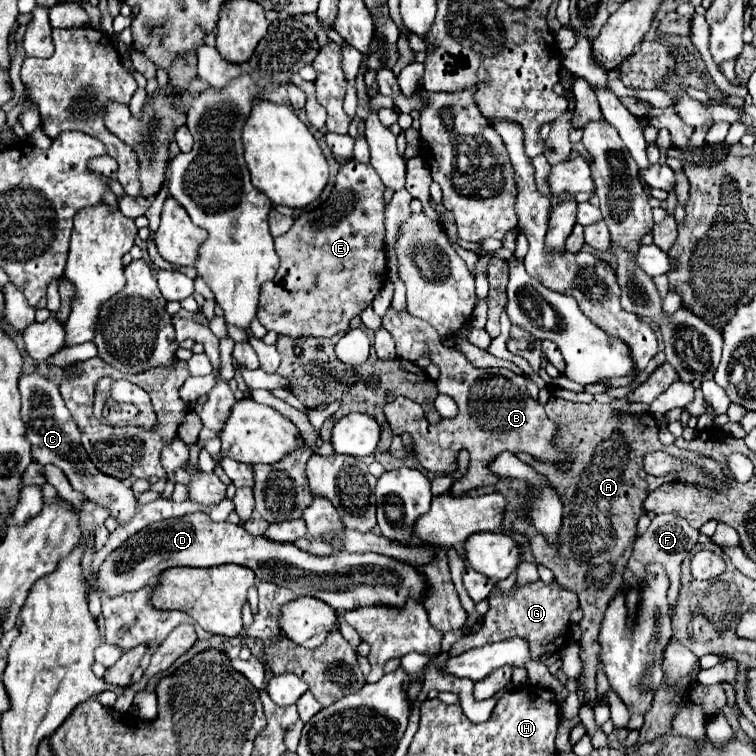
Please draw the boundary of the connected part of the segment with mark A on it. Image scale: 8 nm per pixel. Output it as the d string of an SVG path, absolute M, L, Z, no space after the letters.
M558 398L556 404L548 404L546 406L546 414L552 422L556 422L558 428L558 436L556 440L556 448L566 448L566 452L570 452L570 466L568 470L560 470L558 466L550 466L546 460L536 460L532 454L516 454L520 460L524 460L526 464L530 464L534 470L538 470L540 474L544 474L550 484L558 490L560 498L564 500L564 548L548 548L548 542L544 542L544 538L538 532L532 532L532 528L528 528L528 524L524 524L520 520L518 514L518 506L520 506L520 498L518 494L522 492L522 484L520 482L510 482L510 480L498 480L492 486L486 488L476 488L470 494L472 496L480 496L480 494L494 494L500 492L502 496L506 496L506 512L504 512L504 528L510 530L514 528L516 532L524 532L530 540L532 552L536 556L538 564L544 564L546 568L550 568L556 576L556 582L560 582L562 588L568 588L572 592L578 594L580 598L580 610L584 612L582 620L580 620L580 628L582 628L582 638L580 638L580 660L582 660L582 672L576 678L576 692L582 704L588 704L590 708L596 706L596 666L598 666L598 632L600 632L600 624L604 620L604 612L610 604L610 600L616 596L618 580L612 580L612 584L608 584L608 588L604 588L604 592L600 592L600 588L592 586L592 580L588 580L588 568L592 568L592 564L602 564L602 560L608 560L612 564L616 564L616 574L622 574L628 556L632 552L632 544L634 544L634 534L636 534L636 522L638 518L644 514L644 498L648 496L650 490L658 488L660 484L664 484L664 478L652 478L642 470L642 460L648 452L652 450L664 450L664 444L660 444L658 440L658 424L650 414L644 416L628 416L624 412L618 412L614 408L610 408L608 404L600 404L600 402L592 402L592 404L580 404L580 402L568 402Z

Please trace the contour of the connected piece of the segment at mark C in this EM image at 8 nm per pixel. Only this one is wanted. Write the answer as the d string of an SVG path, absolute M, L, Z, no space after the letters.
M40 374L22 376L18 382L20 394L22 394L22 418L26 422L26 436L32 442L32 458L38 464L54 464L58 466L66 478L70 480L72 488L80 494L84 494L88 500L96 502L98 506L106 508L112 518L116 518L118 524L126 524L136 516L138 500L134 490L124 484L120 478L108 476L100 472L84 452L84 446L80 442L80 432L76 424L72 422L72 416L68 408L64 406L64 400L60 396L58 384L42 378Z

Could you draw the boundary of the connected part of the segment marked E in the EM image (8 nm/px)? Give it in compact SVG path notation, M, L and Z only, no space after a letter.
M356 160L340 164L334 188L326 202L314 210L302 210L292 228L274 238L276 254L280 256L280 268L270 282L262 284L258 320L266 330L290 336L294 340L314 336L330 338L338 332L346 332L354 316L360 316L374 300L374 296L388 280L386 252L384 252L384 184L376 176L374 168Z

